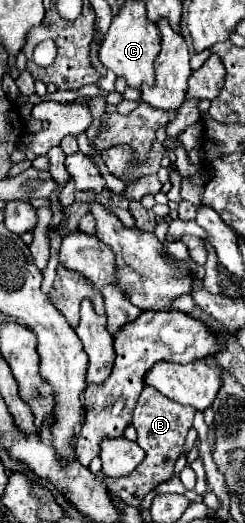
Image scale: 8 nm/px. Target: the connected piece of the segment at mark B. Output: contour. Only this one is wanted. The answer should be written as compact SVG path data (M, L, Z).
M144 386L138 404L134 408L134 426L138 430L138 446L146 452L146 458L142 460L142 464L130 474L130 476L122 476L122 478L110 478L104 476L102 470L96 474L98 480L102 480L106 484L106 488L116 494L120 500L124 500L130 506L140 506L142 498L152 492L158 484L170 480L174 476L174 462L178 458L178 454L184 450L184 440L188 430L192 428L194 422L194 408L190 406L182 406L166 396L162 396L156 388L152 386Z

